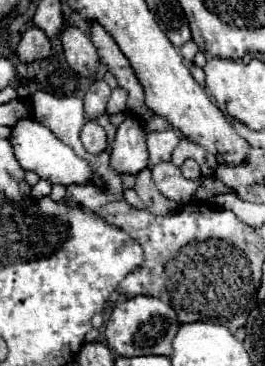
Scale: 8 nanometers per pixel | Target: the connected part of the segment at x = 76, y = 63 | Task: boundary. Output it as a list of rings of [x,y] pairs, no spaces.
[[[66,27],[62,31],[62,47],[64,47],[64,57],[68,65],[76,73],[84,77],[90,77],[96,73],[100,65],[100,57],[86,33],[82,33],[78,27]]]

